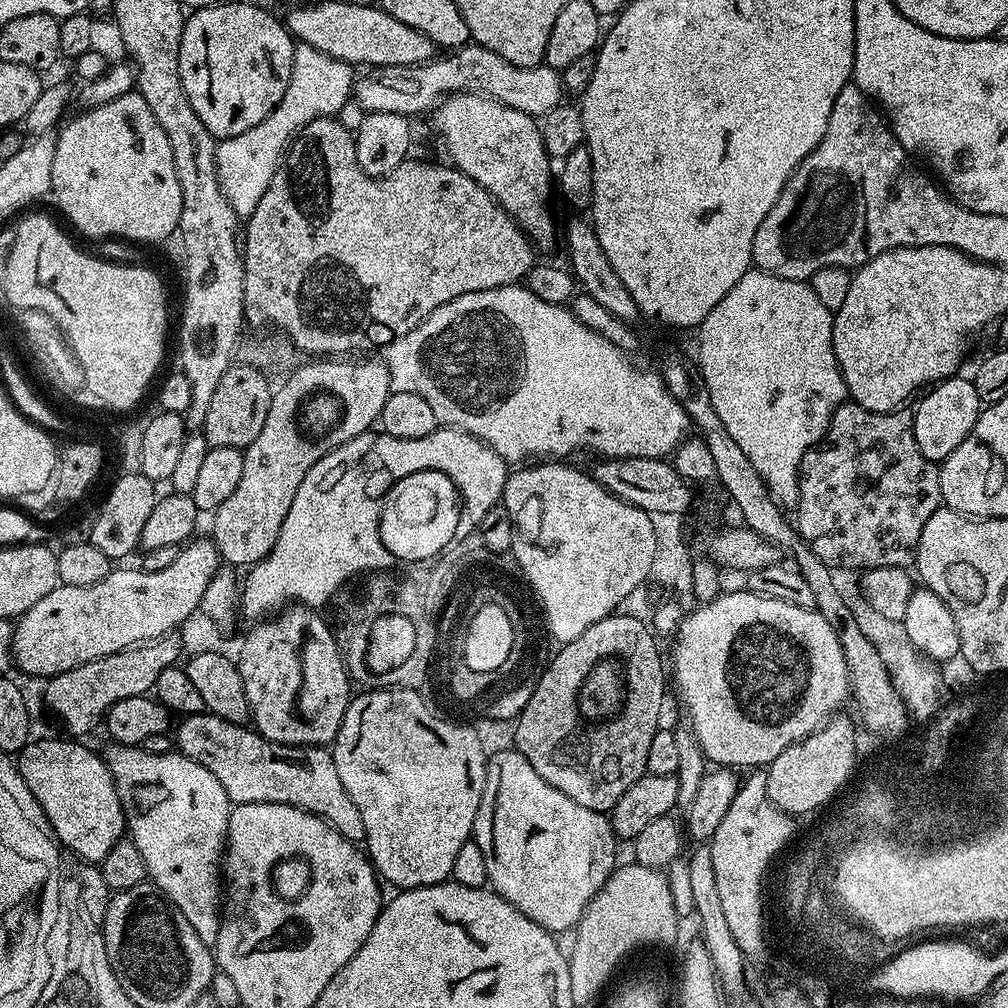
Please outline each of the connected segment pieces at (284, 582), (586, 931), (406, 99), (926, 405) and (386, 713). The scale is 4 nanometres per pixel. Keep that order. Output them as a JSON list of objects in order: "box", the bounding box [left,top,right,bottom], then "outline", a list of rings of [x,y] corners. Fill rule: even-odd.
[{"box":[238,426,510,622],"outline":[[[438,426],[430,434],[426,434],[426,438],[394,438],[393,436],[387,436],[382,430],[369,430],[362,433],[360,436],[355,436],[350,442],[338,446],[332,452],[327,452],[319,462],[314,466],[310,466],[306,478],[302,478],[302,486],[298,486],[298,494],[294,494],[294,502],[290,502],[290,510],[286,514],[286,522],[282,522],[282,530],[278,530],[278,542],[274,542],[274,550],[270,550],[270,554],[265,560],[260,560],[257,564],[253,564],[247,569],[248,577],[242,580],[242,587],[238,592],[239,615],[241,617],[245,616],[248,620],[252,620],[248,622],[260,622],[265,618],[271,617],[273,614],[279,613],[281,609],[291,605],[293,602],[303,604],[313,609],[321,600],[337,595],[337,593],[343,589],[340,587],[342,587],[351,576],[356,576],[359,572],[360,574],[366,574],[371,568],[378,568],[381,564],[387,564],[387,552],[384,552],[382,547],[380,547],[380,542],[377,540],[381,505],[384,503],[384,498],[388,491],[390,491],[400,479],[407,475],[414,474],[415,471],[441,471],[442,474],[448,475],[456,484],[456,488],[460,496],[466,501],[467,507],[468,504],[472,507],[473,521],[476,522],[479,522],[491,508],[495,508],[501,503],[504,487],[510,475],[509,465],[493,450],[493,448],[481,442],[477,436],[472,436],[469,432],[463,432],[460,428]]]},{"box":[566,862,676,1004],"outline":[[[635,862],[621,863],[613,872],[612,877],[598,890],[598,894],[588,903],[588,912],[600,912],[600,921],[593,928],[587,928],[587,923],[576,925],[574,935],[576,941],[572,944],[572,953],[566,956],[572,970],[572,1003],[588,1004],[604,988],[604,983],[612,976],[620,956],[640,948],[643,944],[668,944],[676,936],[676,900],[672,897],[672,888],[668,885],[665,873],[658,868],[647,868]]]},{"box":[355,42,566,118],"outline":[[[469,42],[463,48],[449,51],[426,64],[377,68],[371,74],[372,77],[364,76],[361,80],[359,77],[355,81],[355,103],[360,104],[365,113],[385,112],[409,118],[415,118],[419,112],[431,113],[444,97],[453,92],[479,92],[482,96],[492,96],[498,102],[514,106],[514,110],[522,110],[522,114],[533,118],[550,114],[550,110],[561,104],[566,96],[564,82],[557,69],[549,68],[545,63],[533,68],[514,66],[514,62],[506,62],[506,58],[494,54],[494,50],[486,50],[486,46],[475,42]]]},{"box":[912,374,982,462],"outline":[[[960,374],[949,376],[947,380],[931,385],[919,397],[921,400],[917,402],[916,408],[914,407],[912,412],[914,438],[918,442],[918,450],[922,450],[927,460],[942,462],[950,454],[954,454],[954,450],[962,446],[966,434],[970,434],[970,430],[974,430],[978,422],[982,411],[978,390],[972,385],[971,379],[963,380],[962,377]]]},{"box":[330,686,489,890],"outline":[[[393,686],[376,688],[371,692],[357,695],[349,703],[346,714],[342,718],[342,726],[330,748],[334,766],[338,766],[338,778],[342,778],[342,786],[346,786],[346,794],[350,794],[354,806],[358,806],[358,814],[362,814],[362,826],[366,826],[363,843],[368,844],[366,855],[371,860],[372,867],[376,869],[379,879],[384,882],[389,880],[394,886],[393,889],[396,890],[442,884],[451,877],[454,870],[454,858],[460,847],[472,835],[474,818],[478,814],[478,802],[482,798],[482,786],[486,786],[486,766],[489,755],[483,752],[475,727],[468,726],[467,728],[464,724],[451,724],[450,721],[435,716],[419,694],[419,691],[411,688]]]}]

